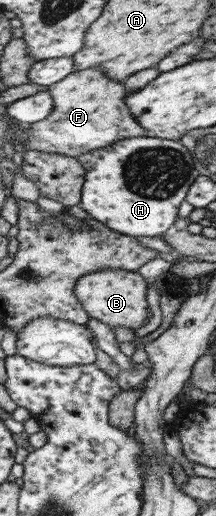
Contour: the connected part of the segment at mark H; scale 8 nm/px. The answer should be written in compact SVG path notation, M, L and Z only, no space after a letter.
M156 137L128 138L108 147L83 152L75 158L84 169L84 181L79 202L90 218L106 225L108 230L128 237L161 237L177 219L180 202L185 200L190 183L199 175L194 162L179 140L162 140Z

